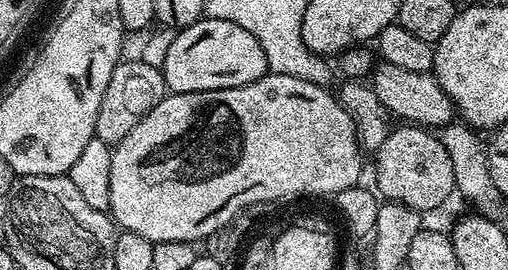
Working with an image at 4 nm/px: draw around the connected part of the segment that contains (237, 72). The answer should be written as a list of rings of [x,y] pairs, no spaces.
[[[206,16],[176,33],[161,69],[167,89],[173,94],[228,90],[249,84],[268,73],[267,57],[257,39],[229,20]]]

